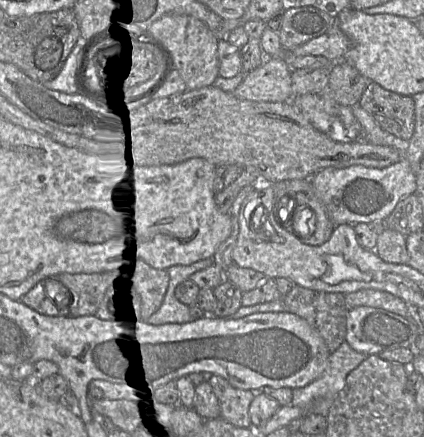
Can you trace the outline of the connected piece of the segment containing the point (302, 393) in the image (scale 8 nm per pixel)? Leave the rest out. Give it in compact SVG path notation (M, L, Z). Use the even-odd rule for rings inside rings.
M344 340L333 351L322 375L301 388L292 390L291 404L307 408L305 413L320 413L327 418L337 393L344 387L347 375L368 355L353 350Z

